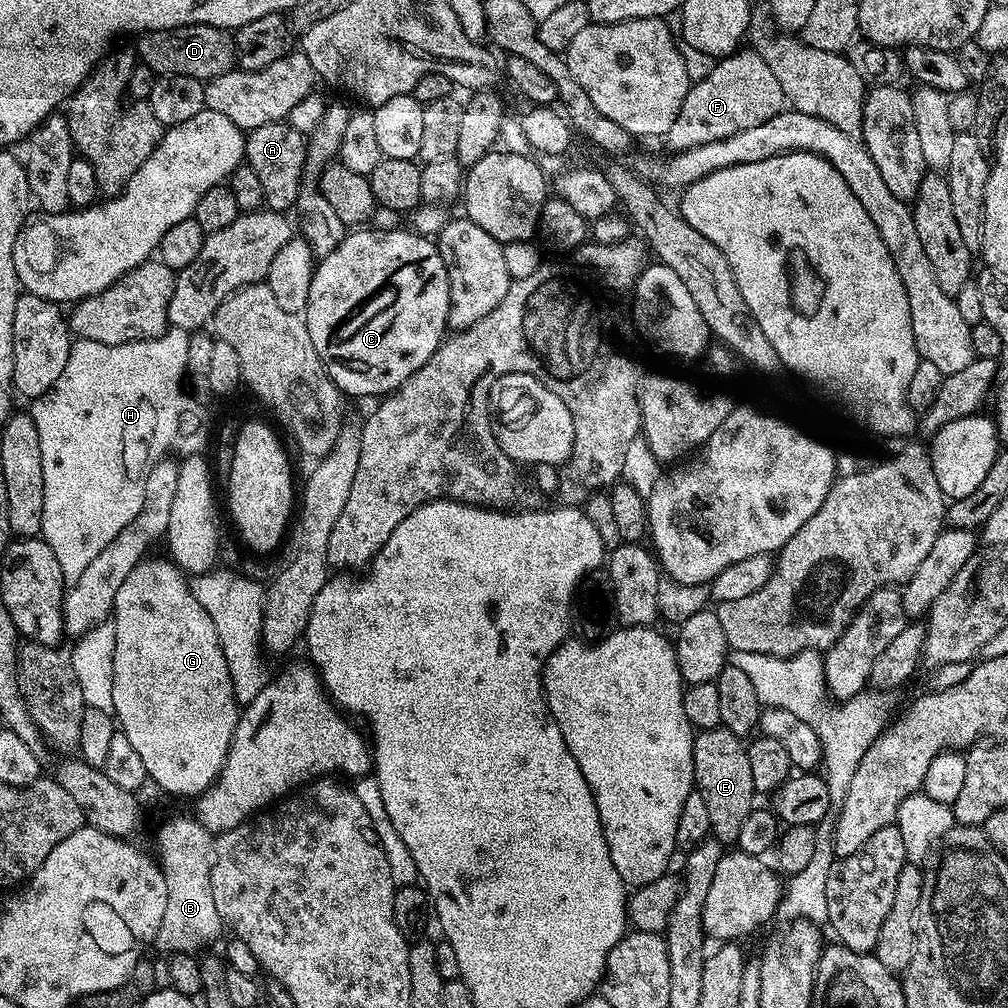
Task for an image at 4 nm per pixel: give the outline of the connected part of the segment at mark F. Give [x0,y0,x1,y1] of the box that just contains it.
[662,50,785,152]

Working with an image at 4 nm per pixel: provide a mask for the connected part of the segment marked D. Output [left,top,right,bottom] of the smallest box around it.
[134,24,237,82]

